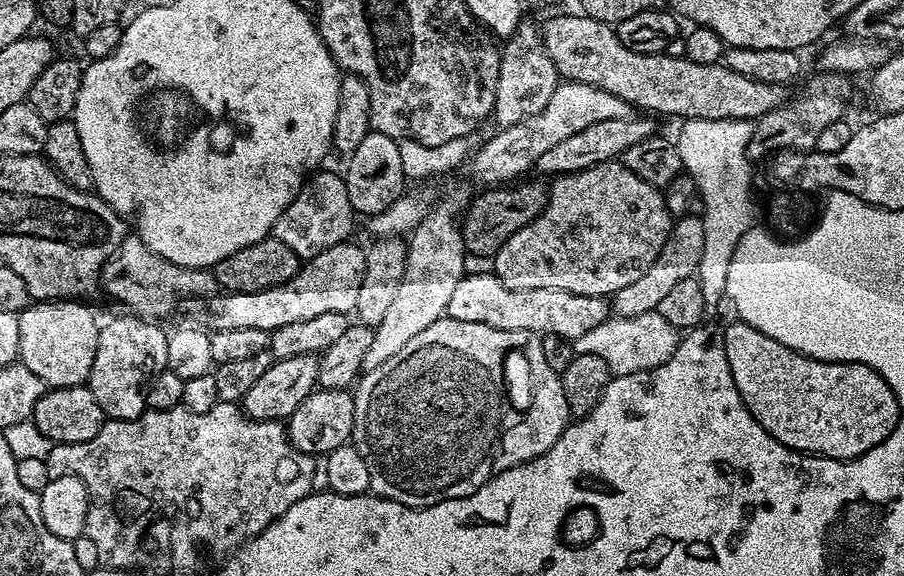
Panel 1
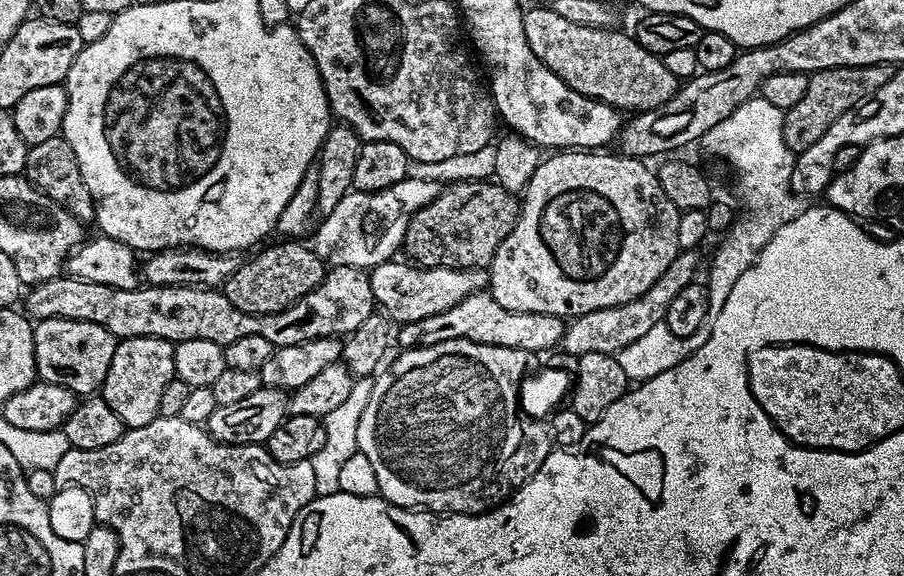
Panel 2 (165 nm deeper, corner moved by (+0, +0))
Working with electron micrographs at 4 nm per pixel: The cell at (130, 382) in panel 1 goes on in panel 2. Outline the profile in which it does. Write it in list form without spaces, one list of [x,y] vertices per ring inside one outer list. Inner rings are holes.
[[[123,338],[117,343],[110,370],[106,370],[102,395],[106,406],[122,418],[125,429],[146,426],[160,415],[162,390],[166,382],[176,379],[174,370],[174,344],[162,338]]]

